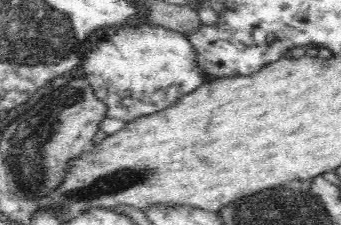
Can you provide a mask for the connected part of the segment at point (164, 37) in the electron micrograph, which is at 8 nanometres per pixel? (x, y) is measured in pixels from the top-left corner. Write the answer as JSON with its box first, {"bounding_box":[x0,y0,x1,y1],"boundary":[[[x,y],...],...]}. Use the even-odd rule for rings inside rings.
{"bounding_box":[77,21,204,121],"boundary":[[[143,21],[110,28],[106,39],[97,41],[93,50],[86,52],[77,73],[89,81],[95,95],[107,104],[107,117],[123,121],[166,109],[204,83],[191,41],[184,34]]]}

